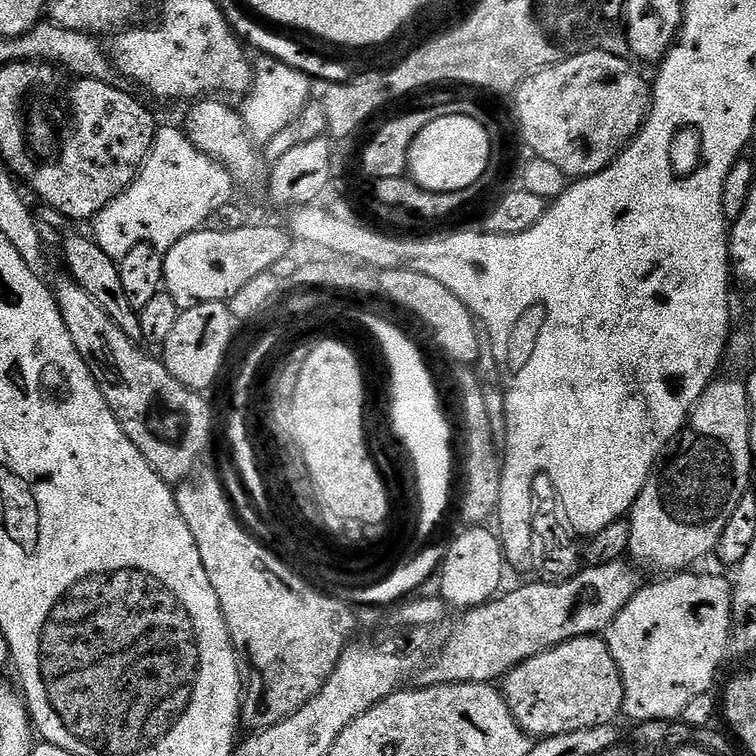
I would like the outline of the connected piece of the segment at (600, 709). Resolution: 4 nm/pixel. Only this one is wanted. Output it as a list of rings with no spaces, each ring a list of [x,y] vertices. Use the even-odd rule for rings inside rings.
[[[583,636],[562,642],[532,656],[512,669],[502,681],[504,699],[525,732],[536,728],[536,738],[562,735],[564,732],[611,725],[624,707],[624,683],[607,643],[600,636]]]

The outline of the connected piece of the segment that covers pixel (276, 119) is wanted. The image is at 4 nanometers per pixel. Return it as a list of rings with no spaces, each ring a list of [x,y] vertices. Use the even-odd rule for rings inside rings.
[[[262,54],[253,61],[252,85],[245,93],[238,111],[253,141],[269,142],[280,131],[291,127],[301,110],[310,102],[311,79],[271,56]]]

